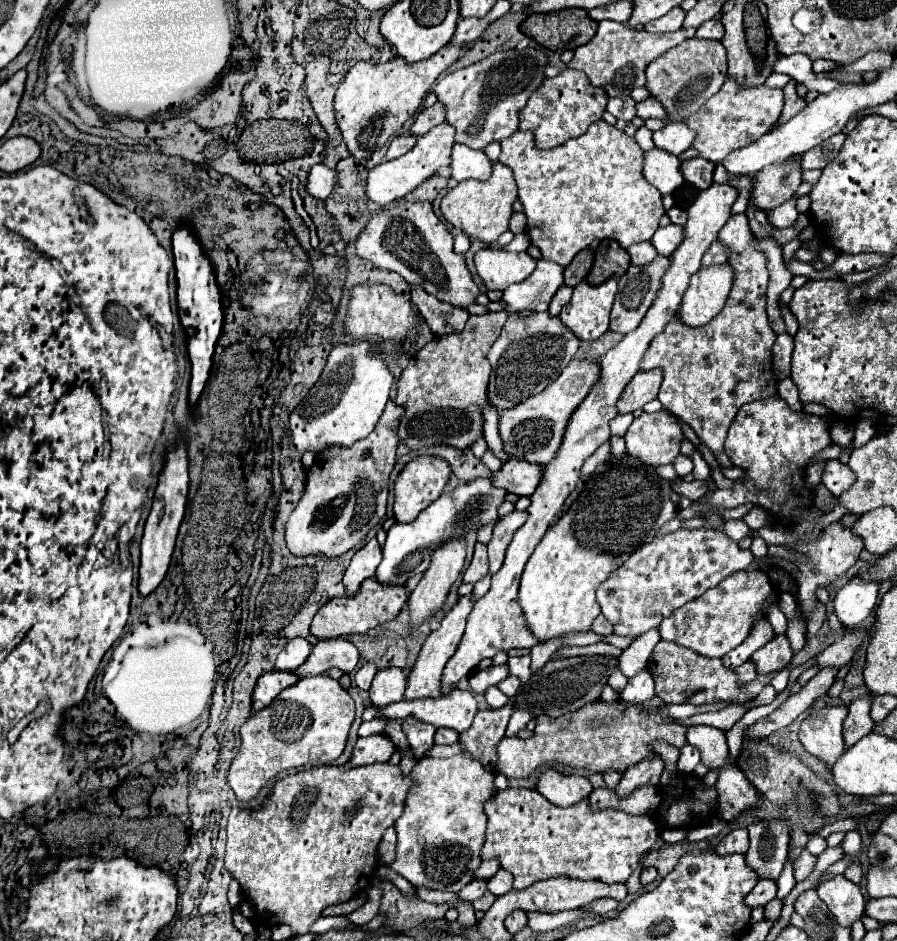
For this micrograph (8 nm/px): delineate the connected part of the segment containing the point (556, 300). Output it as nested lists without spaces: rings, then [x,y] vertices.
[[[561,286],[557,292],[555,292],[555,296],[553,296],[553,300],[551,300],[551,304],[549,304],[549,314],[551,316],[559,316],[559,312],[561,312],[561,308],[571,300],[571,288],[569,286]]]

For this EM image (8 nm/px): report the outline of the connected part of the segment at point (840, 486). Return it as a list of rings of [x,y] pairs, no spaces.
[[[829,460],[825,464],[825,472],[823,472],[823,484],[827,486],[827,490],[837,498],[843,494],[843,490],[851,488],[855,482],[855,472],[851,472],[849,466],[841,464],[839,460]]]

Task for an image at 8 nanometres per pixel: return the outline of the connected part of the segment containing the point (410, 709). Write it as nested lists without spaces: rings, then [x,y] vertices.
[[[455,688],[451,694],[441,698],[421,698],[421,700],[401,700],[397,704],[389,704],[387,708],[365,708],[363,720],[373,720],[377,714],[387,718],[407,718],[413,716],[421,722],[433,724],[435,728],[451,728],[457,732],[465,732],[473,716],[477,712],[477,700],[471,692]]]

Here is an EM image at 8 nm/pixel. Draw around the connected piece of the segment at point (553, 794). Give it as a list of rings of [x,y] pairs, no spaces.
[[[549,768],[537,778],[535,790],[555,806],[571,806],[587,798],[593,786],[585,776],[561,774],[555,768]]]

